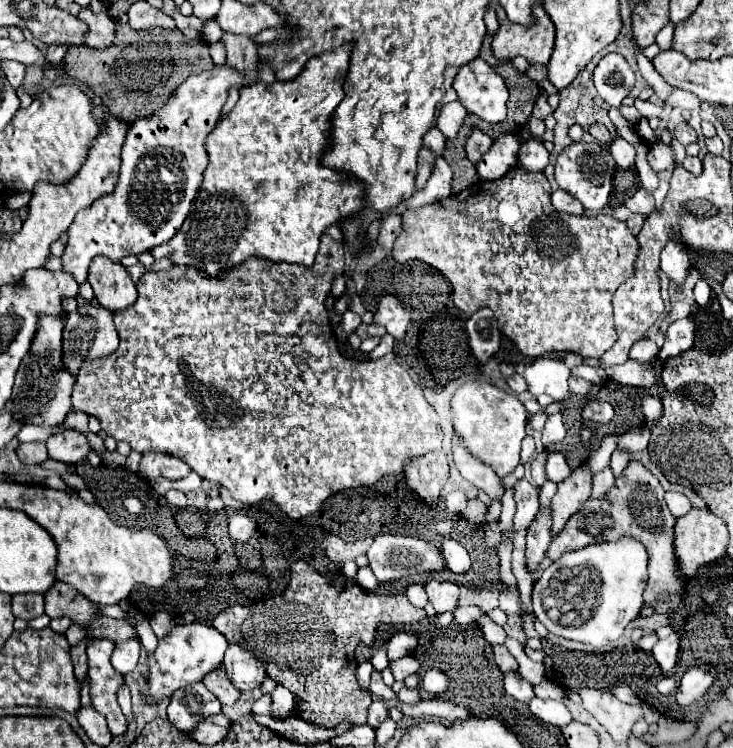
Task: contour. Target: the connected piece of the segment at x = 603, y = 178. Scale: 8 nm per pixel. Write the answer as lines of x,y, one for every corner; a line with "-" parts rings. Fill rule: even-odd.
572,143
556,159
556,181
560,189
568,191
574,199
578,199
586,213
600,211
608,203
612,191
612,173
614,159
608,149
602,149
600,143

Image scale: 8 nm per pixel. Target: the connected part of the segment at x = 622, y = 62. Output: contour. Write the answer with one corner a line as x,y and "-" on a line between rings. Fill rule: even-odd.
620,53
604,55
594,69
594,85
598,95
612,107
617,107
621,114
635,124
641,115
634,106
624,106
622,101
634,87
634,71

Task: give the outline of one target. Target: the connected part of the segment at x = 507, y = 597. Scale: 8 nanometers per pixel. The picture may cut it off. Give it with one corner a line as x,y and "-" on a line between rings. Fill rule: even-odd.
518,589
502,591
499,596
499,607
507,616
521,615
522,603
520,603

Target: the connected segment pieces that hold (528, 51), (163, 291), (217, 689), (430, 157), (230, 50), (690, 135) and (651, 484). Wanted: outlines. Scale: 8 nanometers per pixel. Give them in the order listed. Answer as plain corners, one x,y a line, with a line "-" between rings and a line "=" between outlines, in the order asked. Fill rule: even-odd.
538,1
534,7
538,27
518,27
516,23
506,19
506,13
500,7
496,7
496,13
500,29
492,41
494,57
512,59
516,55
522,55
530,63
546,65
554,49
554,25
542,7
542,1
=
322,235
322,239
320,239
320,251
318,251
318,255
316,255
316,261
314,261
314,265
310,265
310,267
304,267
304,265
294,265
294,263
274,263
274,261
268,261
268,259
260,259
260,257
250,257
250,259
246,259
244,263
240,263
238,267
232,267
230,271
220,271
218,275
214,275
214,277
210,277
210,275
206,275
204,271
200,271
200,269
196,269
196,267
180,267
180,265
172,265
170,269
166,269
166,271
148,271
148,273
144,273
142,277
140,277
140,281
138,281
138,301
130,307
130,309
124,309
124,311
116,311
114,313
114,325
116,325
116,331
118,331
118,335
120,335
120,347
114,351
114,353
110,353
108,357
102,357
102,359
98,359
98,361
90,361
90,363
84,363
84,367
80,369
80,373
78,373
78,379
76,379
76,383
74,383
74,391
72,391
72,405
74,405
74,409
80,409
80,411
84,411
84,413
88,413
88,415
96,415
98,419
100,419
100,423
102,423
102,429
110,435
110,437
114,437
116,441
128,441
130,443
130,447
132,447
132,451
138,451
138,453
150,453
150,451
158,451
158,453
168,453
168,455
174,455
174,457
178,457
178,459
182,459
184,463
188,463
202,479
206,479
206,481
212,481
212,483
218,483
218,485
222,485
222,487
226,487
230,493
232,493
232,497
236,499
236,501
242,501
242,503
246,503
246,505
254,505
254,503
258,503
258,501
262,501
262,499
272,499
290,519
300,519
300,517
306,517
306,515
312,515
314,511
318,511
320,509
320,505
322,505
322,501
330,495
330,493
336,493
336,491
340,491
340,489
344,489
344,487
370,487
380,479
380,477
384,477
384,475
396,475
396,473
404,473
404,465
410,461
410,459
416,459
416,457
422,457
424,453
434,453
434,451
444,451
444,455
448,457
448,463
450,467
450,483
452,486
444,486
442,489
442,498
446,496
448,493
453,490
460,489
466,493
468,499
474,498
478,495
478,489
480,491
484,491
490,499
500,499
502,495
504,495
504,487
502,487
502,479
498,477
498,475
494,475
494,471
490,469
490,467
486,467
484,463
480,463
478,459
472,459
472,455
462,447
462,443
458,441
458,437
454,437
456,433
454,433
454,428
452,427
452,413
450,413
450,403
452,403
452,397
454,393
458,390
458,387
461,387
466,381
478,381
478,380
463,380
455,379
454,381
450,381
442,391
430,391
424,383
422,383
422,379
418,377
418,373
412,369
400,357
400,355
396,354
396,351
392,351
388,353
388,355
384,355
384,357
380,357
380,359
374,359
374,361
354,361
354,359
348,359
348,357
344,357
340,351
338,351
338,345
336,345
336,337
334,337
334,331
332,331
332,325
330,325
330,315
328,315
328,309
326,309
326,297
328,297
328,293
330,293
330,287
332,287
332,281
336,279
336,277
340,277
344,273
344,249
342,249
342,245
338,243
338,241
334,241
330,235
-
452,478
454,480
458,480
458,485
453,484
=
214,671
214,675
206,677
204,679
204,685
218,697
218,701
224,705
224,707
230,707
234,705
238,699
240,699
240,691
228,681
226,673
224,671
=
424,147
420,149
420,153
418,153
418,169
416,169
416,187
418,187
418,189
422,189
422,187
426,185
430,173
432,173
434,159
436,159
434,153
430,153
430,151
424,149
=
230,31
222,33
222,45
226,47
228,59
226,63
238,67
238,71
246,71
250,83
254,83
254,63
258,61
258,45
246,35
234,35
=
678,125
674,129
674,137
682,143
682,145
690,145
696,141
696,131
690,125
=
632,461
604,497
588,499
582,511
570,517
558,539
550,543
546,555
556,561
562,553
582,549
592,543
634,537
646,547
648,553
648,585
644,591
644,601
652,603
656,613
668,615
682,603
682,587
684,587
684,577
680,573
678,557
674,553
674,525
676,517
668,511
664,503
664,489
660,481
644,465

